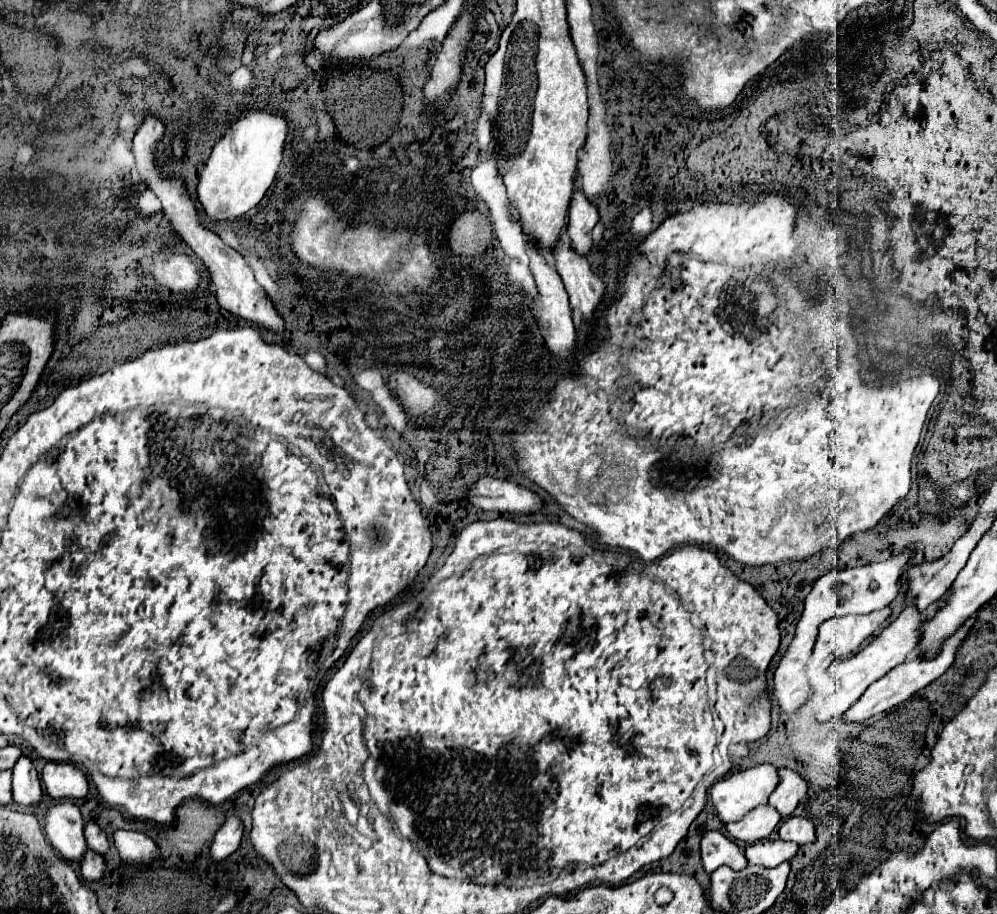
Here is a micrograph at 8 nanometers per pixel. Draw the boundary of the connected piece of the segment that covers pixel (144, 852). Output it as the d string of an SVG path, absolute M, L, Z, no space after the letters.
M115 830L113 832L113 842L121 854L121 860L127 866L135 864L147 864L151 858L157 856L157 846L155 842L145 836L143 832L131 832L131 830Z

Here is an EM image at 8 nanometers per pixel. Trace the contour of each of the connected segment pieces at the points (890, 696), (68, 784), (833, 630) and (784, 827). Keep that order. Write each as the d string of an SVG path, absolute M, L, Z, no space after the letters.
M973 614L971 618L967 618L963 622L963 626L959 626L959 630L955 630L955 634L951 634L949 638L943 640L941 644L941 650L933 656L933 658L925 658L923 654L917 654L915 658L909 658L907 662L895 666L893 670L889 670L883 678L875 680L865 692L863 692L863 698L859 698L859 702L855 702L847 712L845 712L845 722L863 722L863 720L869 720L873 714L881 714L881 712L887 712L891 710L893 706L905 702L909 696L913 696L915 692L919 692L921 688L925 688L927 684L931 684L935 678L939 678L955 660L955 652L959 650L959 646L963 644L965 636L969 634L969 630L973 628L977 620L977 614Z
M47 762L41 780L45 784L45 790L51 798L85 798L87 794L87 776L81 768L73 764L59 764L59 762Z
M883 608L865 616L839 616L829 618L819 626L817 642L813 648L813 660L845 658L855 654L859 646L871 638L881 624L891 616L891 608Z
M791 816L791 818L781 822L779 838L781 840L791 840L791 842L803 846L807 842L815 842L815 826L809 818Z

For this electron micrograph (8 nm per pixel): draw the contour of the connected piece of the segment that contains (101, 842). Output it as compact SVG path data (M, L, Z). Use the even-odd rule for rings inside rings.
M87 822L85 824L85 842L91 850L95 850L97 854L105 854L109 850L109 840L107 834L95 824L95 822Z

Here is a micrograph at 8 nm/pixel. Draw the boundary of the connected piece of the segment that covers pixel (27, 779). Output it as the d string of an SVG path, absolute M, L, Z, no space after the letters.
M21 756L13 766L13 802L35 806L41 800L41 782L35 766L27 756Z

